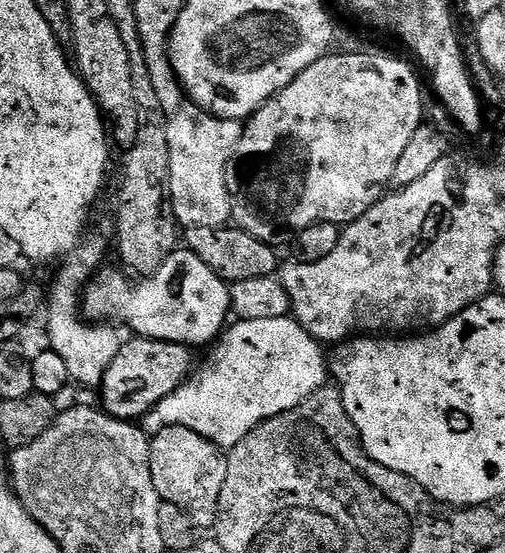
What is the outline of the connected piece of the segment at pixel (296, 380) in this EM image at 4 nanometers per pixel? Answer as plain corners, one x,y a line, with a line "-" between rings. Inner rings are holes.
237,319
234,324
220,336
221,348
214,353
213,360
201,372
190,374
175,393
163,397
159,405
143,416
144,430
150,436
168,427
182,427
207,437
216,447
232,449
261,423
294,411
307,397
326,386
326,352
321,352
322,344
310,337
296,319

